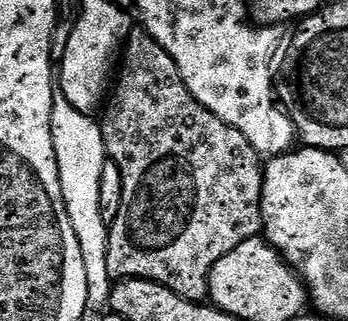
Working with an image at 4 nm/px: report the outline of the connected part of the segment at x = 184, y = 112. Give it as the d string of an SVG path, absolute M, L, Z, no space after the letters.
M142 26L132 27L127 43L121 53L121 71L114 81L113 91L109 96L109 104L110 100L111 109L107 113L105 113L106 111L102 113L102 116L104 116L103 120L101 119L101 127L103 130L103 141L107 147L107 155L114 160L117 167L121 170L123 193L121 194L121 210L114 222L109 225L107 234L109 274L116 281L152 280L155 284L160 284L169 290L173 290L178 296L182 296L184 300L206 301L209 296L207 287L209 286L209 278L211 277L213 266L217 266L217 262L221 262L221 258L225 258L225 254L229 254L229 250L241 246L241 242L256 239L262 233L263 211L261 210L261 194L263 193L264 165L261 163L260 153L256 152L253 145L249 142L249 138L245 138L245 134L241 134L241 130L233 130L233 126L221 122L221 118L217 118L217 114L205 110L205 106L201 106L201 102L197 102L193 98L189 86L185 86L185 82L173 62L173 58L169 58L167 51Z

